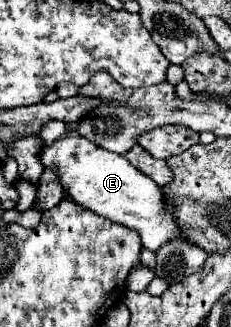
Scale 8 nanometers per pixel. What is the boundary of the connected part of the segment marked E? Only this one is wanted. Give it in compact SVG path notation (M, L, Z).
M65 136L55 140L51 146L43 146L43 166L57 166L61 186L69 190L71 198L89 208L91 212L109 218L121 226L137 230L141 242L149 250L157 250L167 242L181 238L181 226L175 210L165 202L165 192L149 176L137 172L123 156L113 154L83 136Z

